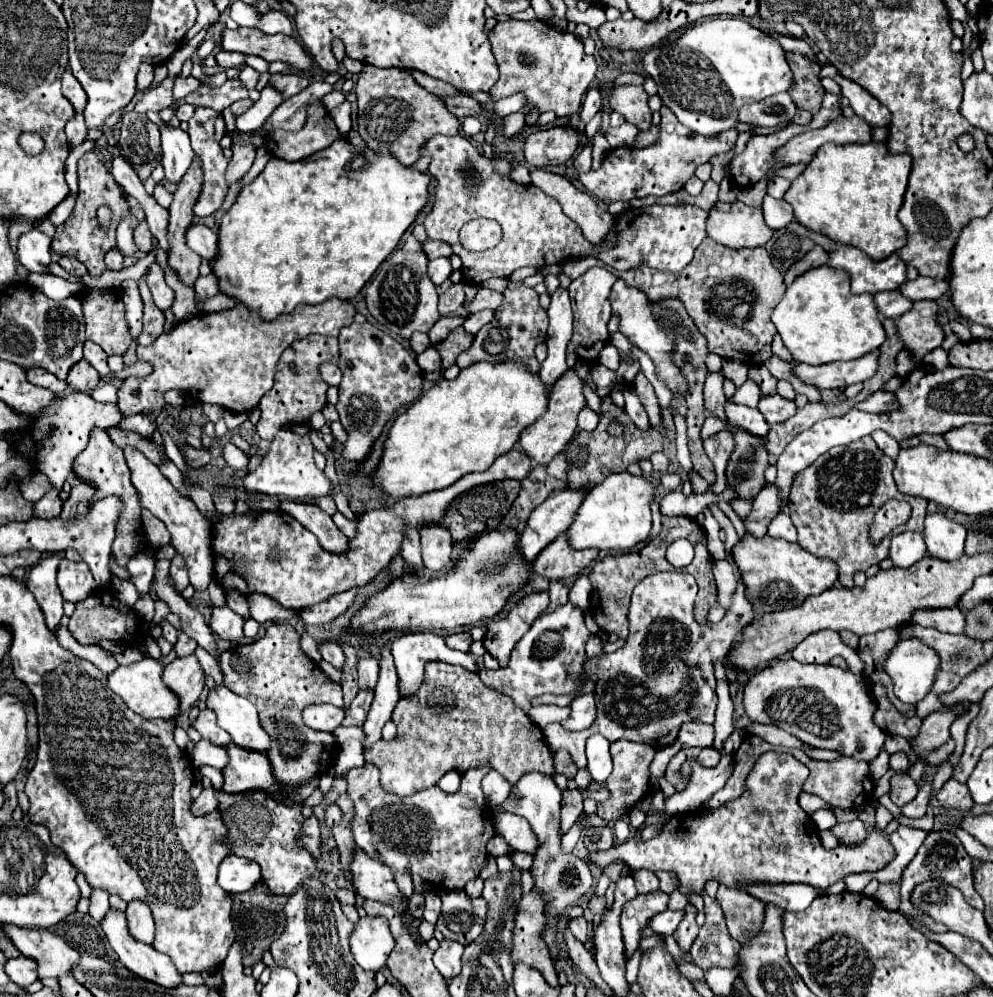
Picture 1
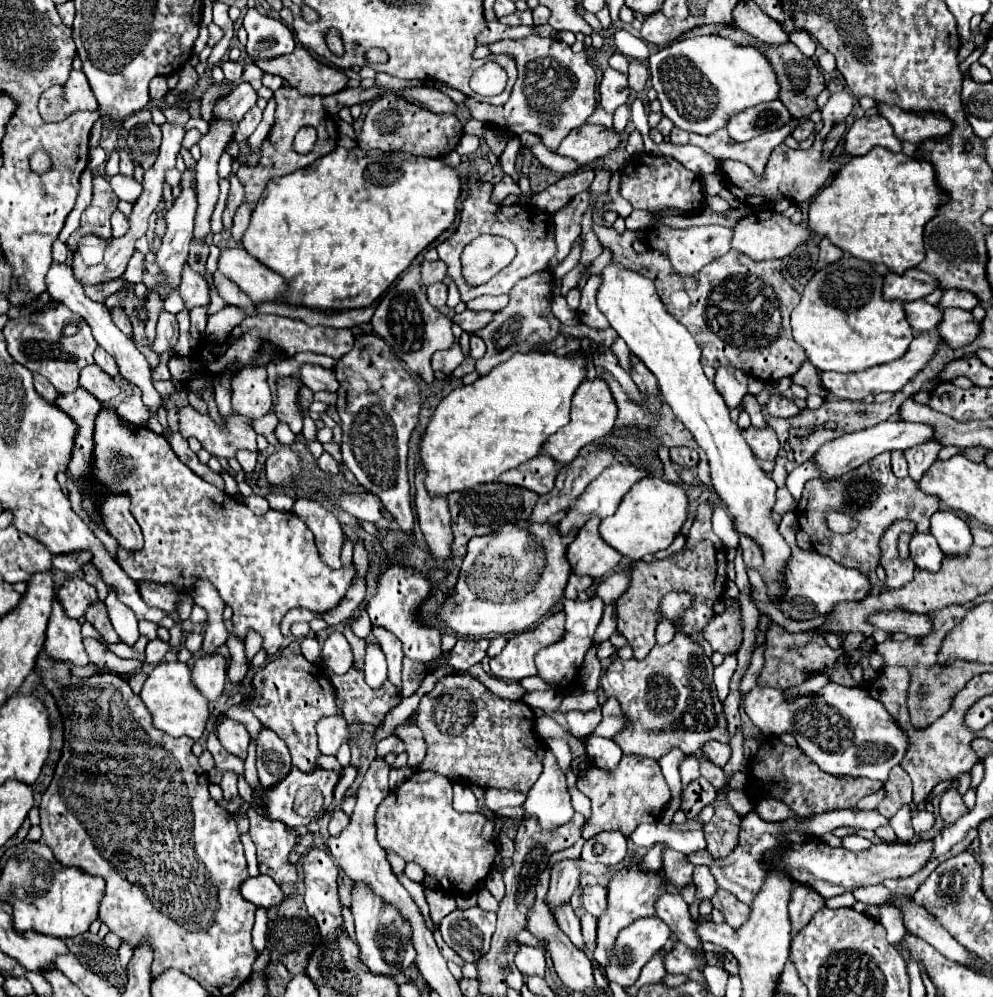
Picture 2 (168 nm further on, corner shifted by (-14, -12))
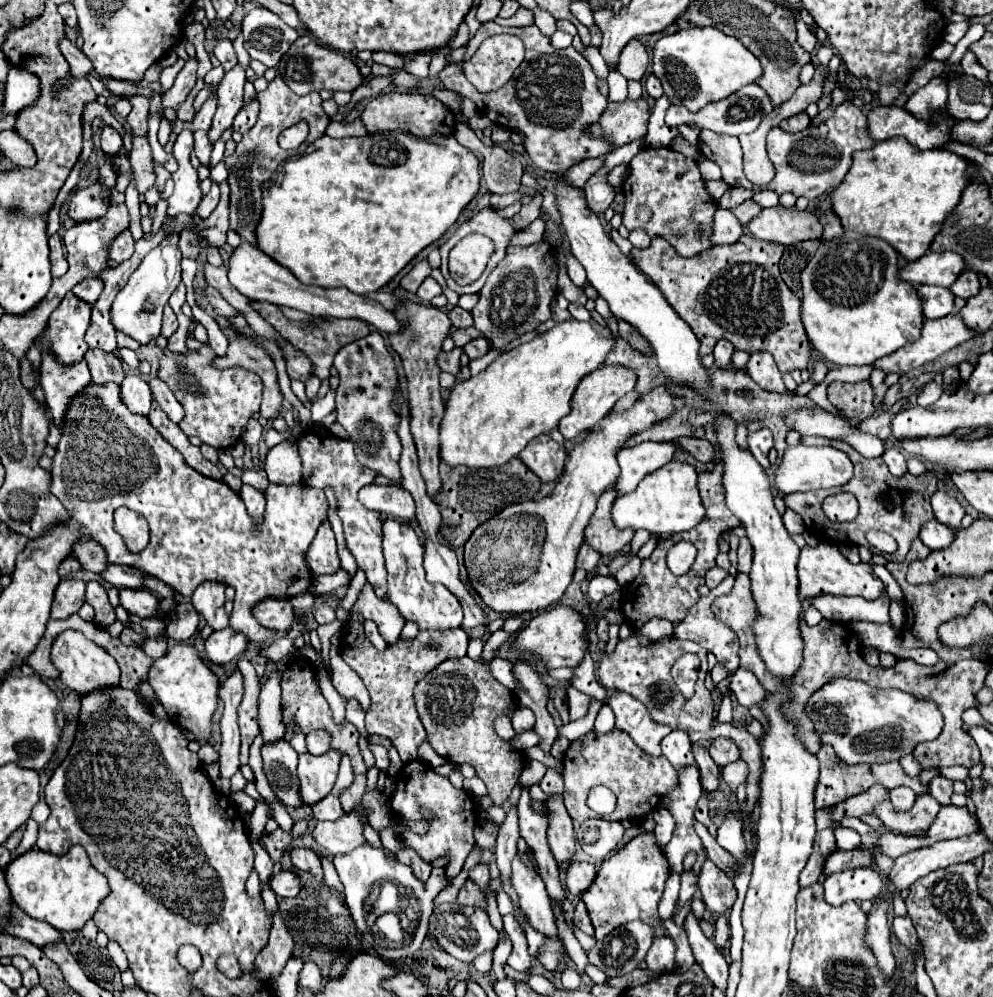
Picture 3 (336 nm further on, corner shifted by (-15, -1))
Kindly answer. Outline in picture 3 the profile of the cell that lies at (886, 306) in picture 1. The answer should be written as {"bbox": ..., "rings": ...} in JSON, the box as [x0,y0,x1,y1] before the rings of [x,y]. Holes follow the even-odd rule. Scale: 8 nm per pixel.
{"bbox":[918,286,954,318],"rings":[[[918,286],[918,296],[922,300],[924,318],[942,318],[948,316],[954,308],[954,296],[948,288],[940,286]]]}

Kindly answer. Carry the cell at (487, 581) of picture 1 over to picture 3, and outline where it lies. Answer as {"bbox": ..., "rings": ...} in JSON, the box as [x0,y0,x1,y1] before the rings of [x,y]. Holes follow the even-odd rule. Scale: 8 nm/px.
{"bbox":[464,388,676,616],"rings":[[[656,388],[644,398],[636,400],[636,404],[626,412],[606,416],[596,428],[592,428],[582,444],[574,446],[566,460],[564,474],[550,496],[510,504],[498,516],[480,524],[472,532],[464,546],[464,564],[470,584],[490,610],[508,616],[520,616],[548,608],[562,598],[568,584],[572,582],[576,556],[584,542],[582,532],[596,510],[598,496],[612,484],[618,496],[632,492],[646,474],[668,464],[676,448],[674,442],[642,442],[634,448],[622,448],[622,444],[632,434],[648,428],[672,412],[674,404],[670,392]]]}

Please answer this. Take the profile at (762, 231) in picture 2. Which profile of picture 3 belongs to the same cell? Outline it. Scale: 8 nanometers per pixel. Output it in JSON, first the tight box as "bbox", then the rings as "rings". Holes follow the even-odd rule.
{"bbox":[744,204,822,246],"rings":[[[778,204],[774,208],[762,208],[760,216],[756,216],[756,220],[744,226],[744,232],[754,236],[756,240],[768,240],[790,246],[802,240],[820,238],[822,224],[808,210],[800,212],[796,208],[784,208]]]}

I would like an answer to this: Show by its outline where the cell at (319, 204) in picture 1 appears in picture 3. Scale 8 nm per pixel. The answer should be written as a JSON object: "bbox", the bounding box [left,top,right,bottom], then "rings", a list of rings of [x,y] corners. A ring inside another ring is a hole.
{"bbox":[256,130,480,296],"rings":[[[396,130],[396,136],[390,132],[366,134],[362,138],[322,136],[308,146],[304,156],[288,158],[274,172],[274,178],[264,186],[264,190],[262,190],[262,216],[260,216],[260,222],[256,226],[256,242],[258,242],[258,248],[262,252],[266,252],[278,264],[292,270],[294,276],[304,284],[332,286],[332,288],[346,286],[348,290],[366,296],[370,292],[380,290],[384,284],[388,284],[420,250],[424,250],[428,244],[440,240],[442,234],[458,220],[458,216],[466,208],[466,204],[478,194],[478,186],[480,186],[480,160],[468,148],[460,146],[454,136],[442,138],[442,144],[432,144],[424,138],[416,138],[416,136],[402,132],[402,130]]]}

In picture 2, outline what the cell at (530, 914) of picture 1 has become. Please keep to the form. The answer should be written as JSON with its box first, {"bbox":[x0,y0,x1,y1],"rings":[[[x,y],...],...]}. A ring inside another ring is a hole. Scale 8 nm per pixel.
{"bbox":[547,859,579,907],"rings":[[[563,859],[551,867],[551,887],[547,893],[547,905],[557,907],[559,903],[569,901],[575,887],[579,885],[579,861]]]}

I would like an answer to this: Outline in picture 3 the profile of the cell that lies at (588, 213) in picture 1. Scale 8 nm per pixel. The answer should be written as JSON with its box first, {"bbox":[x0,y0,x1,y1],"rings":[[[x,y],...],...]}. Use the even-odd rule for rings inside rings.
{"bbox":[632,234,812,374],"rings":[[[744,234],[734,244],[712,246],[704,250],[700,256],[692,256],[692,258],[684,258],[676,254],[676,250],[662,236],[654,236],[652,244],[644,250],[632,248],[634,264],[652,280],[656,280],[656,286],[660,286],[670,306],[676,308],[680,318],[684,318],[694,330],[694,334],[700,338],[702,342],[700,356],[712,354],[712,348],[716,346],[716,342],[726,338],[734,344],[734,348],[744,350],[748,354],[762,352],[762,350],[770,352],[778,364],[778,370],[784,374],[796,368],[808,368],[812,348],[804,332],[804,326],[800,322],[800,298],[780,278],[778,262],[782,258],[782,252],[784,252],[782,244],[756,240],[748,234]]]}

